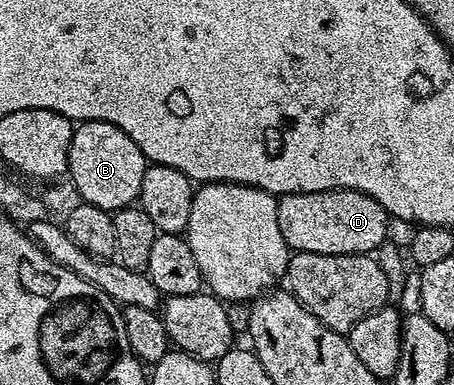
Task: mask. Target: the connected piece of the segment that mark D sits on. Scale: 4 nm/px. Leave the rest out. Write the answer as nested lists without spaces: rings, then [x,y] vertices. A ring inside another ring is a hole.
[[[326,190],[325,192],[297,192],[284,194],[277,201],[277,224],[281,224],[281,236],[292,252],[321,252],[322,254],[370,254],[374,255],[388,241],[389,215],[377,200],[356,190]]]

